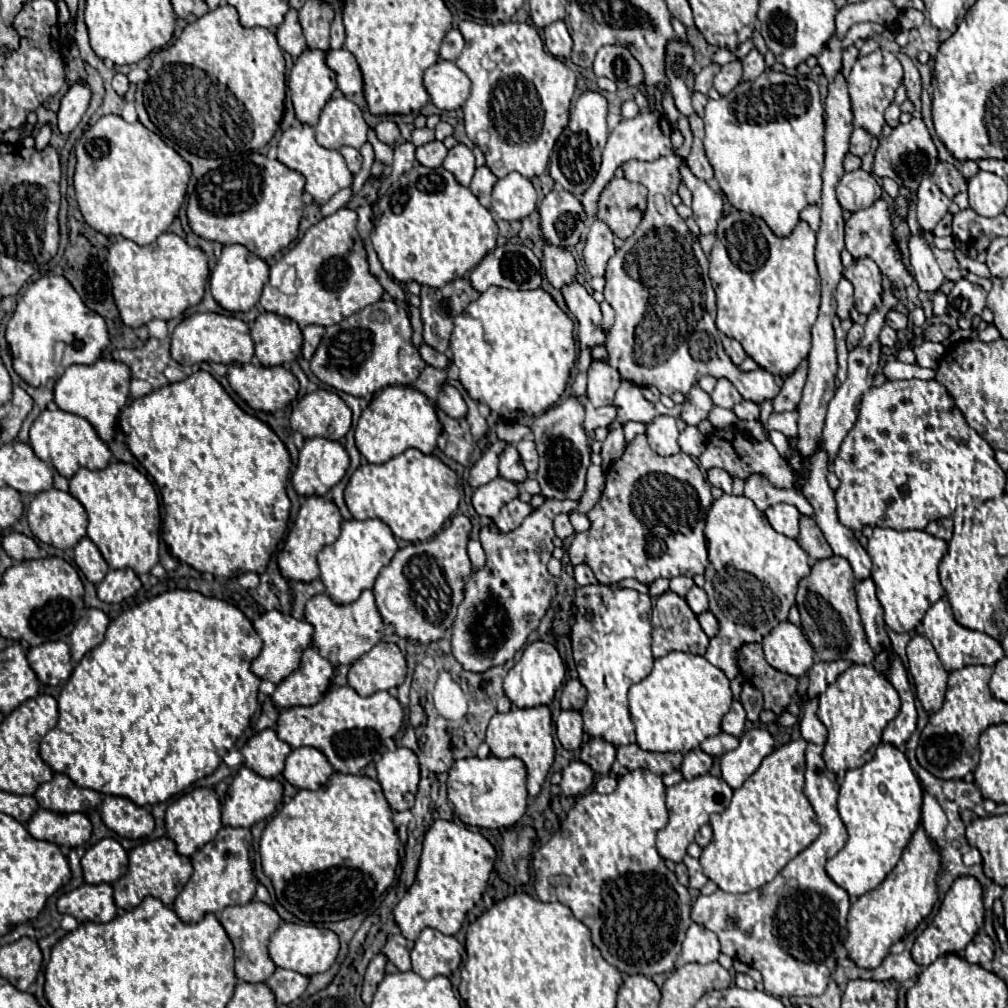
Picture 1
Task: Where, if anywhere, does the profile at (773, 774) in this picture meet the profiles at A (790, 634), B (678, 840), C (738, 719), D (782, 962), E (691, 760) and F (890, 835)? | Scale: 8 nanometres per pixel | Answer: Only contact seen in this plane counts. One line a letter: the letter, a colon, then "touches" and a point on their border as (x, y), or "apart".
A: apart
B: touches (723, 810)
C: apart
D: touches (803, 848)
E: apart
F: apart

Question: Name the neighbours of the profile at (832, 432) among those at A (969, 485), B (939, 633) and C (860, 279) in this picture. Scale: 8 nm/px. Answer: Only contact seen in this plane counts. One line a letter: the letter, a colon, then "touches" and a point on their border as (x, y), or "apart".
A: touches (852, 425)
B: apart
C: touches (880, 303)

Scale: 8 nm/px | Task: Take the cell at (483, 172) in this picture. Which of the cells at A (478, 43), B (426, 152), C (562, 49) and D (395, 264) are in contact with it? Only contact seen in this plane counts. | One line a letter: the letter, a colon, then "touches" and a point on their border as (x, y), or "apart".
A: touches (491, 170)
B: apart
C: apart
D: touches (477, 198)

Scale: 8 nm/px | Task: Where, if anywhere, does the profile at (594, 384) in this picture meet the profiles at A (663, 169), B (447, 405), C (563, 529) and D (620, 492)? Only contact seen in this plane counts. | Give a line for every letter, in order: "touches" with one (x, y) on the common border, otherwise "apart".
A: touches (616, 370)
B: apart
C: apart
D: apart

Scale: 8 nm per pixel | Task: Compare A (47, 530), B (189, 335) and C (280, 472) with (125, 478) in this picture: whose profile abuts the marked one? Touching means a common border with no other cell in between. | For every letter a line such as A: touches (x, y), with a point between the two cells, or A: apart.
A: touches (84, 508)
B: apart
C: touches (162, 514)

